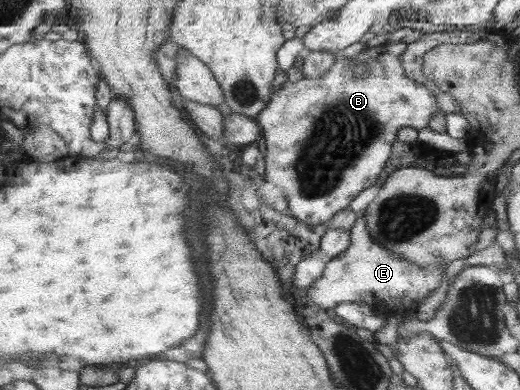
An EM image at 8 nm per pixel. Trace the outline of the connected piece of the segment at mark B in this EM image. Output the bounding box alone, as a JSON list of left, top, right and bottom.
[257,42,442,225]

